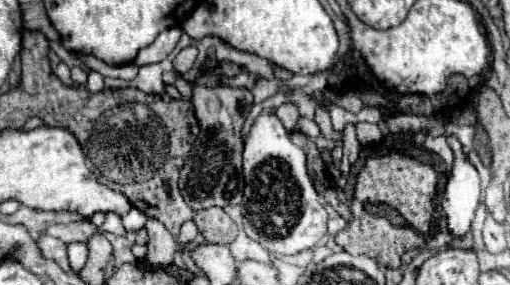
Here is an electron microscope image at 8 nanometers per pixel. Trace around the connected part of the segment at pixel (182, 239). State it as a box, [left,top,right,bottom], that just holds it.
[178,219,198,243]

